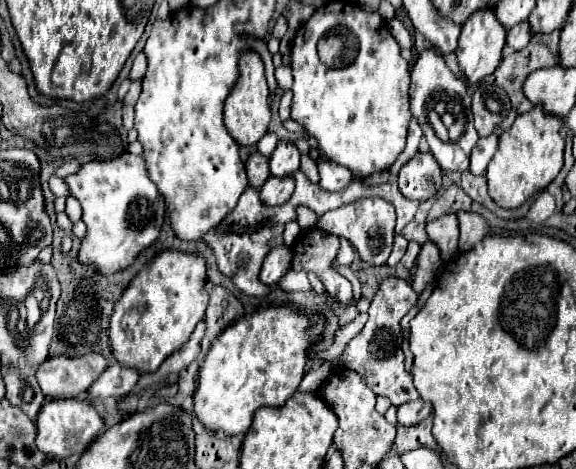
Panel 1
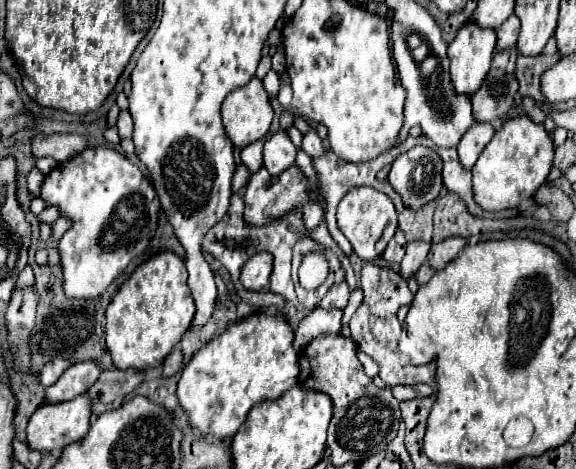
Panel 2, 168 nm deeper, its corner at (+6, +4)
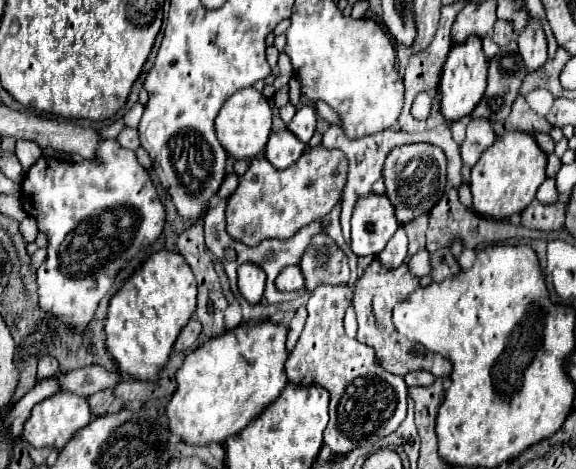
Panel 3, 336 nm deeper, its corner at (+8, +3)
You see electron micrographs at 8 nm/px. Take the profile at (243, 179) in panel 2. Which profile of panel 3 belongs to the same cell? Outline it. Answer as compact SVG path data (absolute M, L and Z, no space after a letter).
M236 174L226 176L226 178L224 178L224 182L222 182L222 186L218 188L218 196L220 196L220 198L228 198L228 194L232 194L232 192L234 192L236 184L238 184L238 176L236 176Z

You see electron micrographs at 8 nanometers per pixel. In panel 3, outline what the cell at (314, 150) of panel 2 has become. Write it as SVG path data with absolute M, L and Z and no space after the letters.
M302 106L290 120L288 130L294 132L302 142L308 142L316 130L316 114L312 106Z

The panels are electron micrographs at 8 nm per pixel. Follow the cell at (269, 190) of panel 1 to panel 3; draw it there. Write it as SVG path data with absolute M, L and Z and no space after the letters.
M324 146L306 148L304 154L286 170L276 170L264 156L254 158L246 174L240 178L238 188L228 198L226 232L234 240L246 246L258 246L258 242L270 240L270 238L276 238L276 240L292 238L300 228L308 226L314 220L320 220L342 200L342 186L346 184L346 170L348 170L348 162L342 150L326 150Z

